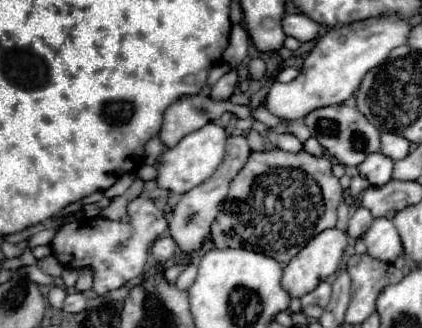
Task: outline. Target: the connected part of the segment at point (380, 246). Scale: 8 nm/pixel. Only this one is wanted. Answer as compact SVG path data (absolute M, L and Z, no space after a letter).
M386 217L372 219L372 225L368 227L368 231L364 233L362 239L366 243L368 255L372 255L380 261L386 261L386 263L392 263L404 251L394 223L388 221Z

